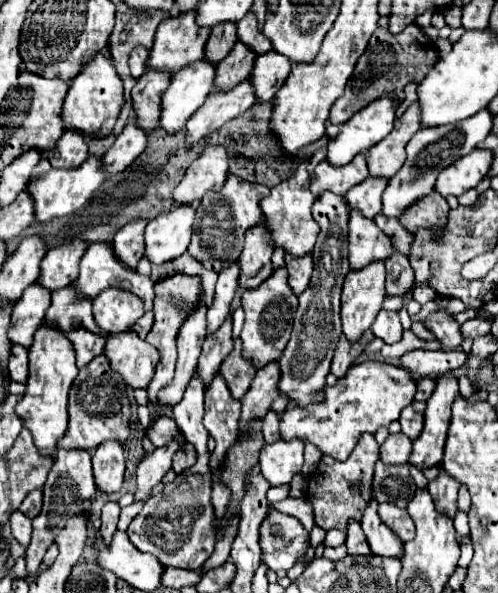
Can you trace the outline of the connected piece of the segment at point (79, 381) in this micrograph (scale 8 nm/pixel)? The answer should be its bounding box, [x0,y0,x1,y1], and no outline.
[59,355,131,451]

